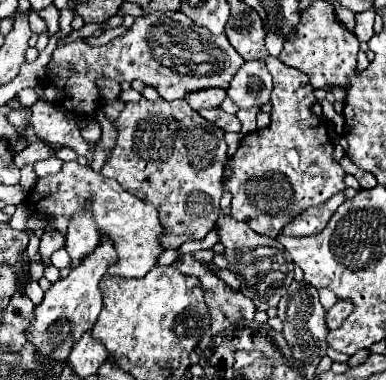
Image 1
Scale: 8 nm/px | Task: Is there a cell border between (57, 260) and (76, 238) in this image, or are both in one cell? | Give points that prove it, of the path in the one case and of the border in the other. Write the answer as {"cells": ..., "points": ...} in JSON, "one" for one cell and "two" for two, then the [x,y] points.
{"cells":"two","points":[[65,248],[65,251],[67,251],[67,253],[69,253],[71,257],[71,268]]}

